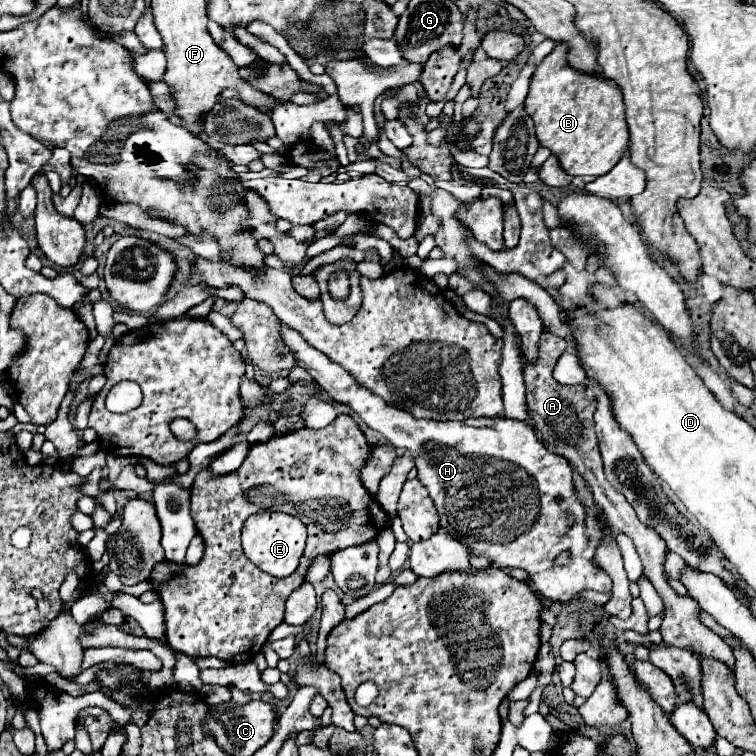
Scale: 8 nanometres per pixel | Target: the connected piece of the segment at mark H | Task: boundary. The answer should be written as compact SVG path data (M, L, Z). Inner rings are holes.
M282 323L282 339L288 343L288 347L294 351L300 367L308 369L316 383L334 399L336 403L348 405L370 429L382 433L394 447L402 447L412 451L412 457L416 459L418 467L418 479L428 487L430 497L440 513L440 527L448 529L452 525L452 533L462 539L470 553L490 557L494 565L500 569L520 567L530 573L530 579L534 583L534 589L542 593L544 597L566 603L570 601L578 591L592 589L600 593L608 593L612 589L612 579L608 579L608 573L594 567L592 561L582 557L582 551L590 545L590 539L586 537L586 511L578 503L574 485L572 485L572 467L560 455L554 455L546 451L546 447L538 441L532 427L528 427L524 421L514 419L466 419L466 421L428 421L428 419L414 419L408 411L388 405L384 399L356 383L356 379L338 363L332 363L324 353L310 347L302 335L298 335L294 329ZM568 515L574 517L572 523L568 523ZM562 551L570 551L570 565L560 567L556 565L556 557Z

